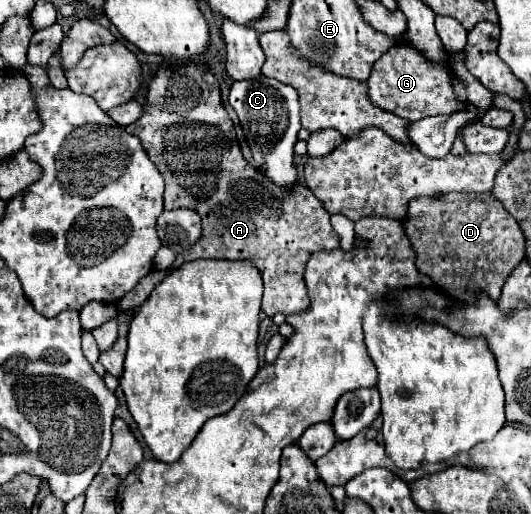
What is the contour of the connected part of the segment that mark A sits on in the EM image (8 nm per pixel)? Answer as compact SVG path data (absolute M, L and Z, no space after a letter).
M173 63L169 67L159 67L153 79L147 83L147 103L143 105L143 115L125 127L127 133L141 139L143 149L147 151L149 159L155 163L159 173L165 179L165 209L177 209L187 207L201 215L203 221L203 233L201 239L187 251L177 253L175 263L165 271L153 271L145 275L137 283L133 291L129 291L121 303L117 305L121 309L137 309L145 303L149 297L149 291L165 277L171 269L181 267L187 261L195 259L249 259L253 261L265 283L263 293L263 313L267 317L273 317L275 313L297 313L309 307L309 295L305 287L305 263L309 257L323 249L337 249L339 247L339 235L333 231L329 223L329 213L319 203L319 199L303 185L297 185L291 195L287 195L285 189L273 185L263 177L263 173L255 167L251 167L237 143L237 135L233 129L233 121L227 115L223 101L221 101L221 89L215 75L209 71L209 67L199 63Z

